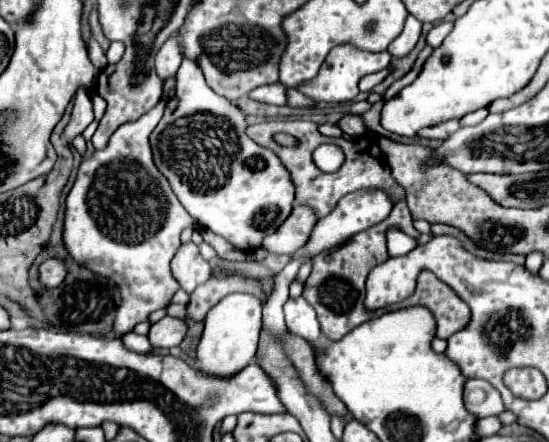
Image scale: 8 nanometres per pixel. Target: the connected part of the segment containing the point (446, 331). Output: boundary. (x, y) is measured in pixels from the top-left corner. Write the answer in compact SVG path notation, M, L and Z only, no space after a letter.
M423 271L419 275L415 295L403 301L401 309L409 305L427 307L433 313L437 321L435 337L439 339L449 339L453 333L465 329L471 321L471 309L457 297L457 293L453 293L429 271Z

